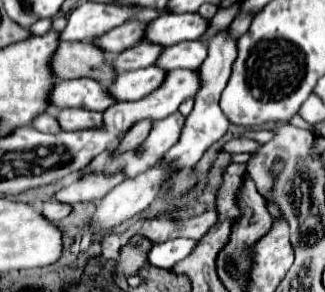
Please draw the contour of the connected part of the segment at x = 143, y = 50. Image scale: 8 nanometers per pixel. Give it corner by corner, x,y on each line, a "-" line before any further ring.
138,43
126,51
122,51
118,57
114,57
114,67
118,73
124,71
132,71
132,69
144,69
150,67
158,61
158,57
162,55
164,47
162,45
154,45
154,43

